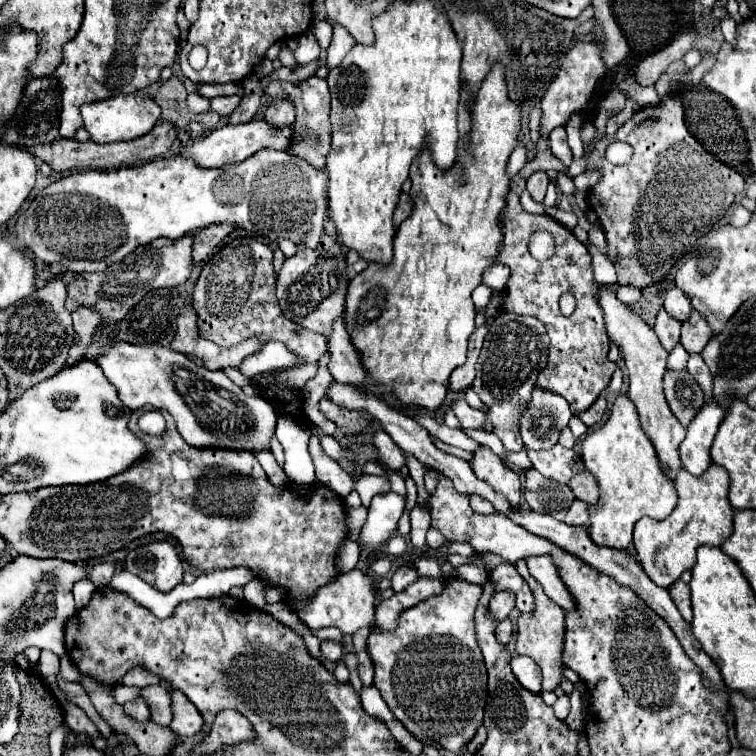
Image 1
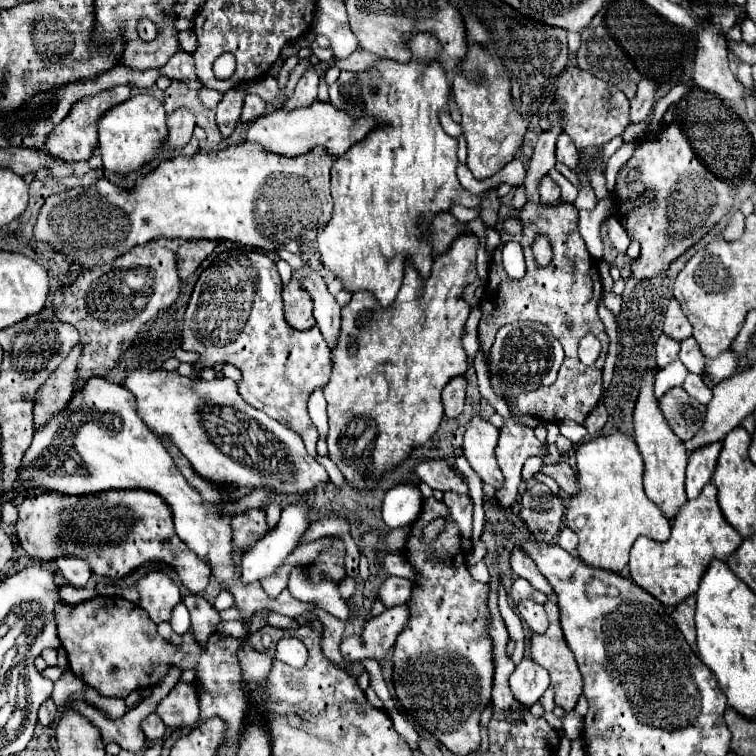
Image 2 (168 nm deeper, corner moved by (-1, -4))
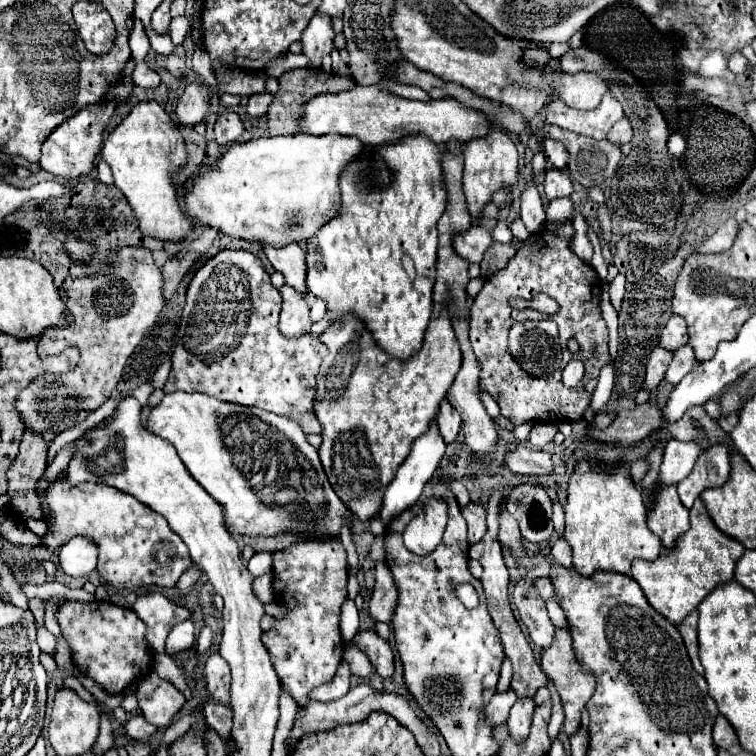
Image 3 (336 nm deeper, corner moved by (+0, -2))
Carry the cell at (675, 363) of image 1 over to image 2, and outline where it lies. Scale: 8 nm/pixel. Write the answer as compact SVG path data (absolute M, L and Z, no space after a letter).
M676 359L676 361L672 361L668 367L660 369L660 371L656 373L656 379L654 379L654 393L658 395L658 399L660 399L668 389L682 385L684 379L686 379L686 375L688 375L688 371L682 367L680 359Z

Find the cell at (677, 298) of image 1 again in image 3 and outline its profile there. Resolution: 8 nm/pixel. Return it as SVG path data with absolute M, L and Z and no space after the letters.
M671 315L671 319L667 321L667 325L663 327L659 345L675 351L675 349L679 349L681 345L685 345L687 341L689 341L689 335L687 335L687 325L685 325L683 317Z

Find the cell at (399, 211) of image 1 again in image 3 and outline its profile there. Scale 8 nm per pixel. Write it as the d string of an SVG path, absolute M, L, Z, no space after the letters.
M471 225L467 231L459 231L453 237L453 247L457 255L467 259L469 263L479 263L489 245L491 245L491 233L481 225Z

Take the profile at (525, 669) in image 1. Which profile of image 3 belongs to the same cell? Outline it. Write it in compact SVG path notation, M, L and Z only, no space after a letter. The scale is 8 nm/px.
M529 695L517 699L515 705L511 707L507 725L509 725L511 735L515 737L515 741L523 741L523 739L527 737L527 729L529 729L529 725L531 725L533 709L535 709L535 703L533 703L533 699L531 699Z

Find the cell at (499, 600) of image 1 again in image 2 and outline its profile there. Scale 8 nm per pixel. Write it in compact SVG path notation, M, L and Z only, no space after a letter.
M516 579L512 589L510 589L510 597L518 603L522 599L534 599L536 603L546 603L548 601L548 595L544 595L542 591L534 589L526 579Z

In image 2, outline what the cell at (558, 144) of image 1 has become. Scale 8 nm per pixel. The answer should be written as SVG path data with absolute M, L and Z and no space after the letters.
M562 133L556 141L556 159L558 163L564 163L570 169L576 169L578 165L578 149L572 143L572 139L568 139L566 133Z

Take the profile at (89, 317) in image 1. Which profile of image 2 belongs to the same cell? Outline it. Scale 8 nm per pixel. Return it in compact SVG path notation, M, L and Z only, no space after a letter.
M80 345L70 351L70 355L62 361L62 365L48 377L48 381L40 387L34 399L34 431L44 427L52 415L58 415L66 403L74 395L76 383L76 363L80 357Z

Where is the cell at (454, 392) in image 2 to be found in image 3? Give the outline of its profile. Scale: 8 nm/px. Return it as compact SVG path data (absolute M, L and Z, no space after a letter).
M447 399L441 401L441 409L437 413L437 427L439 427L439 433L445 439L445 443L455 441L459 427L461 427L461 415L455 411L455 407L451 407L451 403Z

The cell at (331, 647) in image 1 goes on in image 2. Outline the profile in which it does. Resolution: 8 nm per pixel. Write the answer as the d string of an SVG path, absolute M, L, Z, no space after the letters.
M408 605L386 609L382 615L372 617L366 627L362 629L360 637L352 635L346 637L340 645L342 657L348 661L360 661L360 659L374 659L378 663L384 663L388 649L394 645L398 633L408 623Z

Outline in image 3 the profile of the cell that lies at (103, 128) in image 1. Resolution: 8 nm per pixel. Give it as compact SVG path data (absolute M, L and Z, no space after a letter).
M139 101L133 105L129 115L105 139L101 157L111 167L115 187L119 187L127 197L143 233L155 239L173 241L179 241L191 233L191 223L179 209L175 183L171 177L177 167L185 165L187 151L179 127L171 121L159 103Z

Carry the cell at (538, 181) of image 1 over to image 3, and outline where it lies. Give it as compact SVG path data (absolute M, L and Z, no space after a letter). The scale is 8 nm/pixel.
M547 171L545 173L545 197L551 201L551 199L557 199L557 197L569 197L571 191L573 191L573 185L571 185L571 179L563 173L563 171Z

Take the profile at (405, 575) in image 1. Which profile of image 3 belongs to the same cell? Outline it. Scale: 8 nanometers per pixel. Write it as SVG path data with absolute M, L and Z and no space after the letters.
M377 561L375 587L373 587L371 599L369 599L369 615L371 615L371 619L391 623L393 615L395 615L397 599L399 599L399 589L395 585L391 569L387 567L385 561Z

